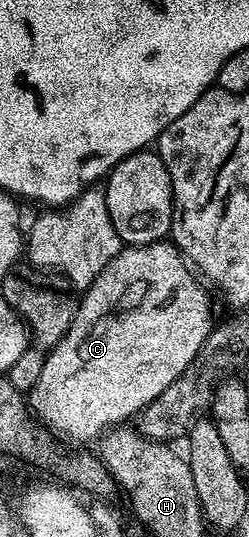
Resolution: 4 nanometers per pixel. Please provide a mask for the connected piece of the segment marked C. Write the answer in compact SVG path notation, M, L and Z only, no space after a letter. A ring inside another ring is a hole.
M173 242L146 243L142 247L123 246L120 254L102 270L100 277L96 279L94 284L85 290L83 295L86 296L81 296L78 312L68 329L68 333L45 356L40 377L37 378L36 385L33 385L28 392L28 407L33 418L35 420L38 418L48 430L55 431L56 434L63 435L64 438L71 439L74 443L92 442L91 444L103 433L125 424L122 423L125 419L131 418L130 420L133 420L150 402L156 397L160 397L160 393L164 393L164 389L168 389L168 385L172 385L172 381L176 381L186 372L188 365L192 365L200 345L204 345L204 341L209 337L212 330L209 294L211 295L211 292L199 282L195 272L188 266L187 260Z

